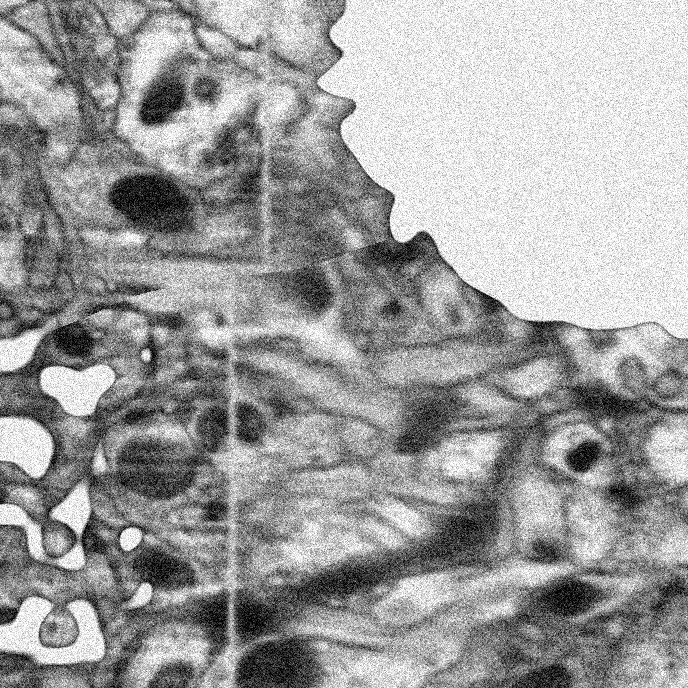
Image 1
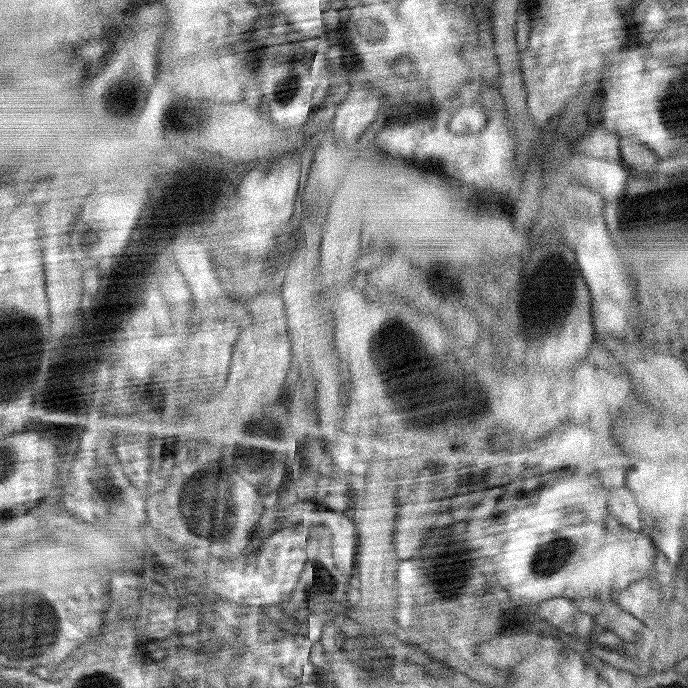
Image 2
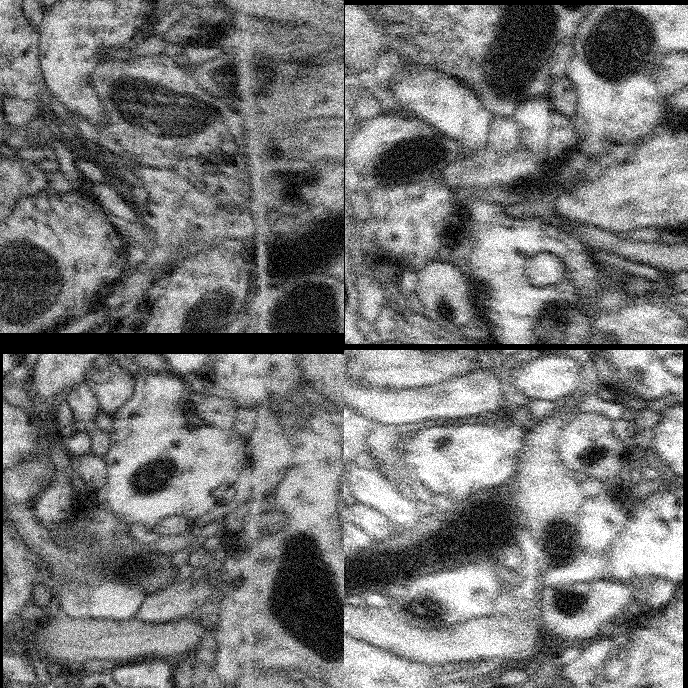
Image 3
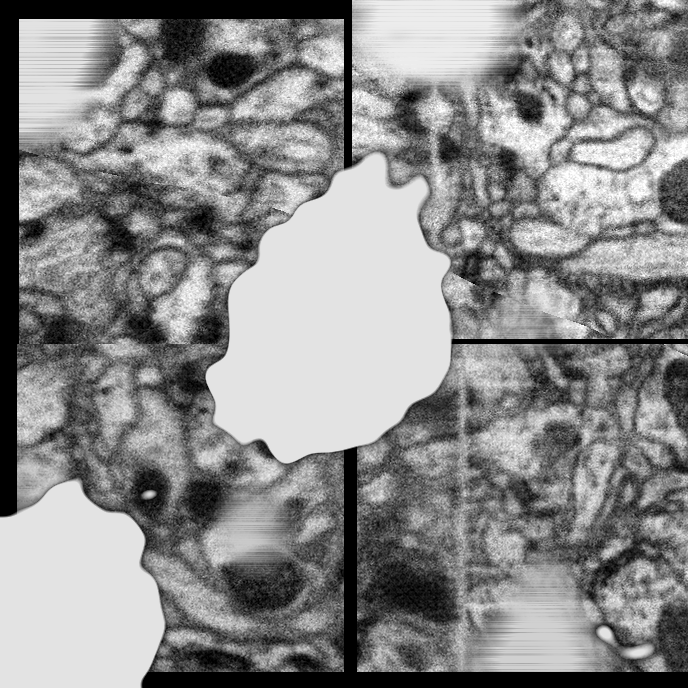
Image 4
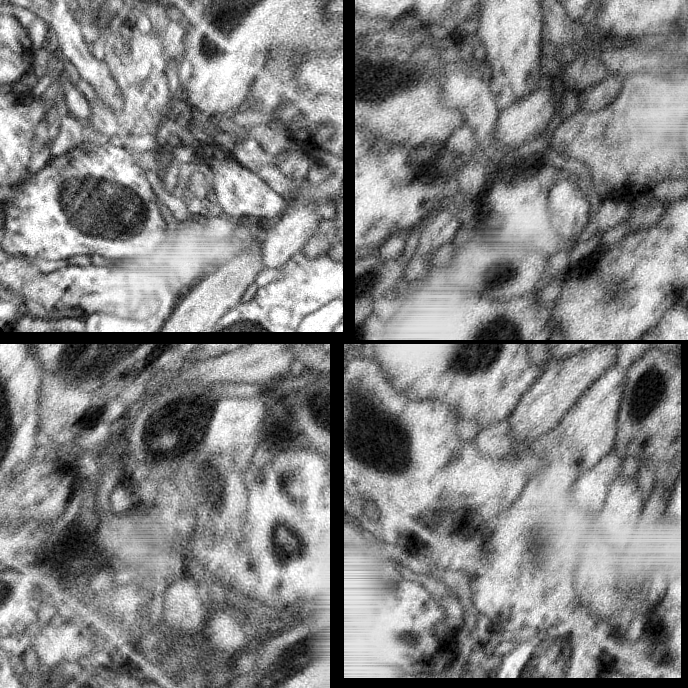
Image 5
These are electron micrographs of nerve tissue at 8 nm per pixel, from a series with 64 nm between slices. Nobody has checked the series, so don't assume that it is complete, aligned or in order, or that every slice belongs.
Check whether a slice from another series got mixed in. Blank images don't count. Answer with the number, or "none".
none

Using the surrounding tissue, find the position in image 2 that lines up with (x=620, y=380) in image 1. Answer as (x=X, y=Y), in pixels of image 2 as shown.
(x=364, y=39)

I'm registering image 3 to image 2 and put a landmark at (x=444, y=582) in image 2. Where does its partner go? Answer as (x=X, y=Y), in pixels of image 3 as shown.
(x=120, y=574)

